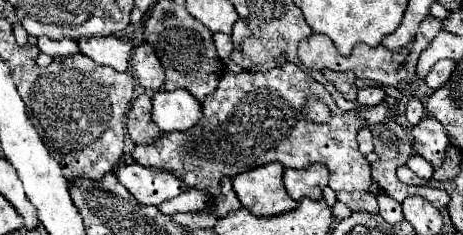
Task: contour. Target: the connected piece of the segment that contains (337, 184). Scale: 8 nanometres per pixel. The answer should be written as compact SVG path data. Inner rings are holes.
M285 63L285 65L265 71L265 73L251 73L251 71L225 73L223 79L219 81L219 87L215 89L215 93L211 93L203 101L203 119L195 127L191 127L189 131L181 131L181 133L161 133L161 137L155 143L135 145L131 155L137 163L171 171L177 177L181 177L187 183L187 187L205 189L213 197L219 196L219 181L223 175L235 177L239 173L245 173L249 169L255 169L255 167L271 163L271 161L279 161L285 167L293 167L293 169L303 169L313 163L321 163L331 173L329 187L333 191L369 191L371 183L373 183L371 171L369 171L369 161L365 159L365 155L359 153L355 133L363 125L381 123L385 119L385 113L387 113L387 105L379 103L375 107L363 107L361 115L351 117L351 111L347 113L347 111L341 111L335 107L335 101L333 101L331 93L325 89L325 85L315 81L299 65ZM311 93L321 97L331 107L329 123L317 125L317 123L311 123L301 117L301 107Z

